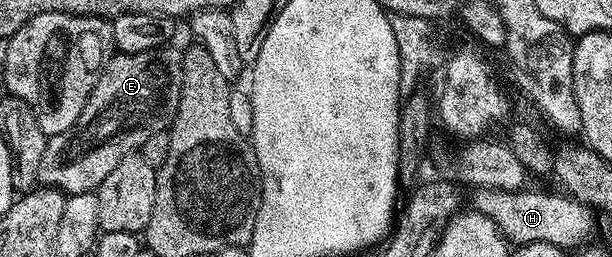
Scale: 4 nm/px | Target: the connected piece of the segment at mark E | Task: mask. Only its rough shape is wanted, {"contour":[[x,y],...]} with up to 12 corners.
{"contour":[[119,52],[39,179],[95,192],[170,129],[183,52]]}

